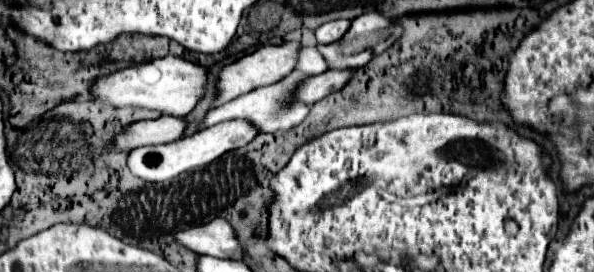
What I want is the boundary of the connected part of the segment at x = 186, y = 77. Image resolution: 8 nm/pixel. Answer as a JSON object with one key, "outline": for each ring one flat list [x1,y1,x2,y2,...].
{"outline":[[167,55,163,59,153,59,153,61,147,61,147,63,141,63,141,65,129,67,129,69,121,69,117,73,101,77,95,83,93,93,113,107,137,105,137,107,161,111,165,115,185,117,203,99,205,85,207,85,207,67,187,61,183,57]]}

